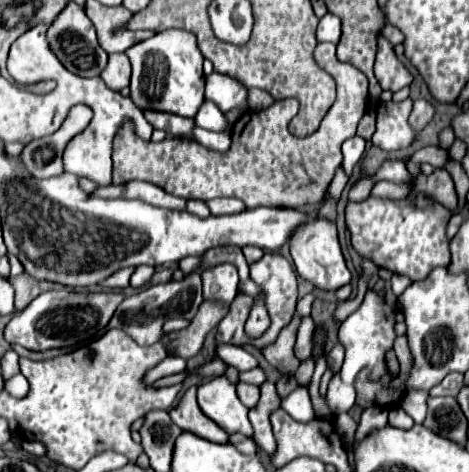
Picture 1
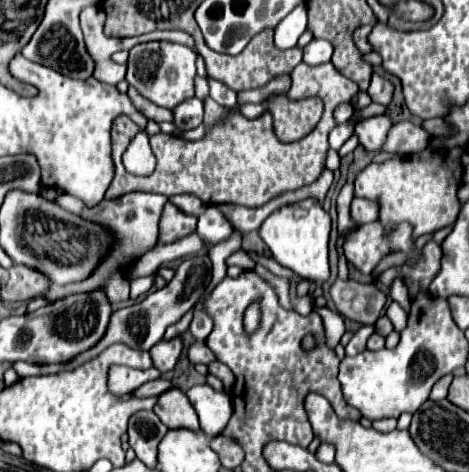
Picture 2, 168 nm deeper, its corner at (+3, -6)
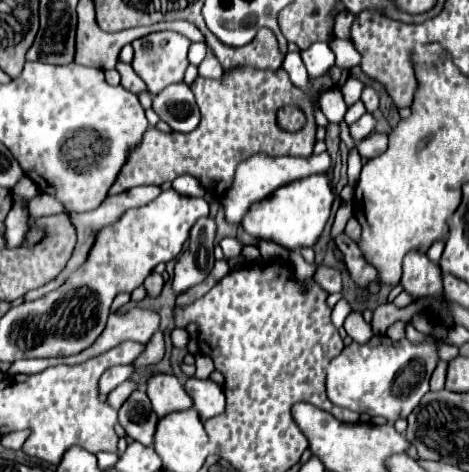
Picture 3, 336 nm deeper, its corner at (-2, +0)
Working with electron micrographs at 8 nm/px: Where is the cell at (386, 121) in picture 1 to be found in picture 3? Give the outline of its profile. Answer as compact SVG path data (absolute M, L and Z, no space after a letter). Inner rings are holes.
M364 113L356 123L350 125L350 135L352 135L352 139L358 143L358 141L362 141L364 137L368 137L374 127L376 127L374 117L372 117L370 113Z

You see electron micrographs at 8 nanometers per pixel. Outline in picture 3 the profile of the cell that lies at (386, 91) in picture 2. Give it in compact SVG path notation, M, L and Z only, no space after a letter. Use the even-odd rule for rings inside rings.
M364 87L360 101L364 103L364 107L366 107L368 113L374 113L378 109L378 93L372 87Z

